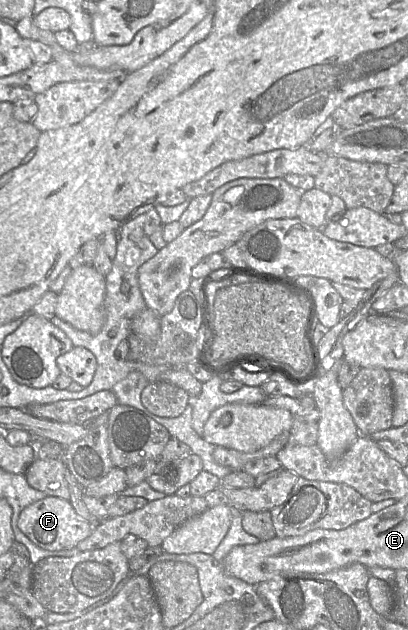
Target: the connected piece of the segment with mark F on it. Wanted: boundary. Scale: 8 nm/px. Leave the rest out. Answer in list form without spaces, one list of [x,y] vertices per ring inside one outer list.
[[[47,496],[29,506],[20,514],[18,520],[20,530],[38,547],[48,551],[74,548],[86,539],[94,530],[95,523],[81,518],[70,501],[63,498]]]

